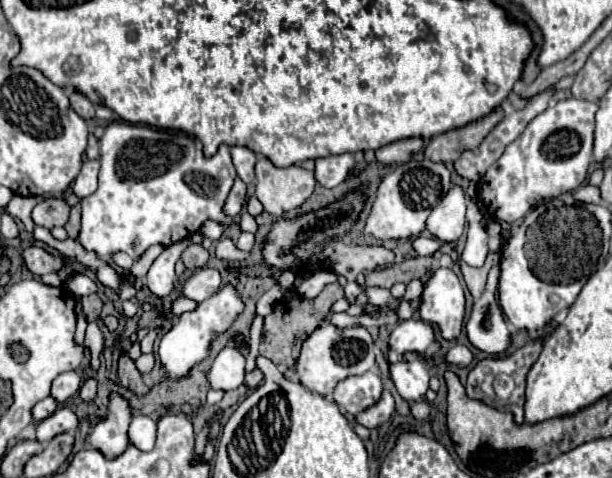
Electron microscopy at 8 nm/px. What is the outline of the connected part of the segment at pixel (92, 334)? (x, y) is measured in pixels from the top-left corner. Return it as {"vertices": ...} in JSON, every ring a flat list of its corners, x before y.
{"vertices":[[88,323,86,329,86,341,84,341,86,349,90,349,91,353,91,368,97,371,100,367,100,353,102,353,102,331,96,323]]}

